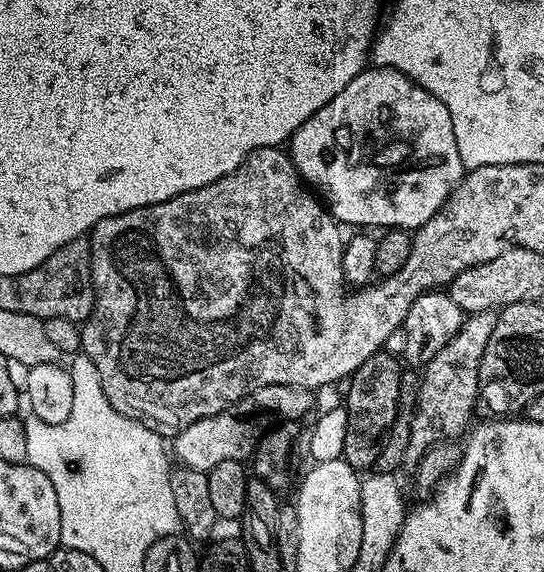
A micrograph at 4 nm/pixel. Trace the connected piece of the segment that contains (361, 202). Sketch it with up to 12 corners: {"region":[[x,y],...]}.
{"region":[[360,71],[287,154],[338,224],[410,233],[467,171],[447,105]]}

